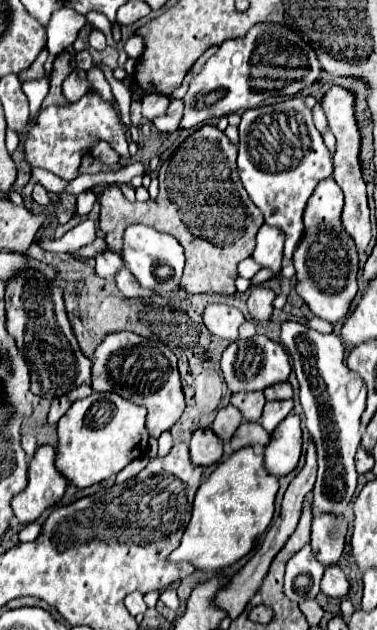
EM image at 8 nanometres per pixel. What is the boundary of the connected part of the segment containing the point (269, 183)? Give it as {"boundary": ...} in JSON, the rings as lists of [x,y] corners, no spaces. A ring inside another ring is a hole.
{"boundary":[[[290,98],[272,106],[262,106],[262,108],[252,108],[242,114],[242,122],[238,126],[240,130],[240,152],[238,152],[238,172],[240,180],[250,196],[250,200],[262,210],[264,222],[270,226],[280,228],[286,234],[284,242],[284,258],[292,260],[292,254],[302,238],[302,214],[306,208],[306,202],[310,194],[314,192],[316,184],[332,174],[332,158],[330,152],[316,130],[312,122],[312,112],[306,108],[302,98]]]}

